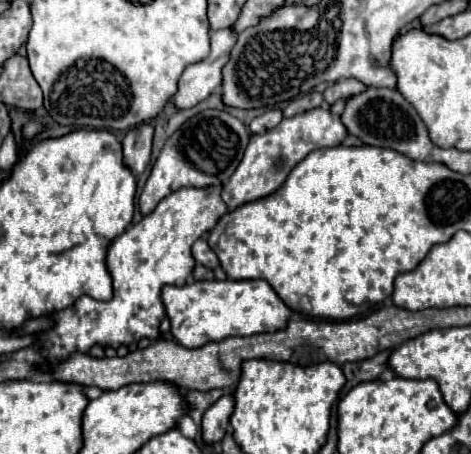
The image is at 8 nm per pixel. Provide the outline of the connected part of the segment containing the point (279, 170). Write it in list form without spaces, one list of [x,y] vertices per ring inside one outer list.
[[[316,107],[310,111],[304,111],[300,115],[294,115],[290,119],[282,119],[282,123],[262,135],[250,135],[248,149],[236,167],[230,181],[224,185],[222,199],[228,203],[228,209],[236,209],[244,203],[262,199],[270,193],[274,193],[288,173],[310,153],[322,147],[336,147],[342,145],[342,141],[348,137],[346,127],[342,125],[340,115],[332,115],[328,107]]]

